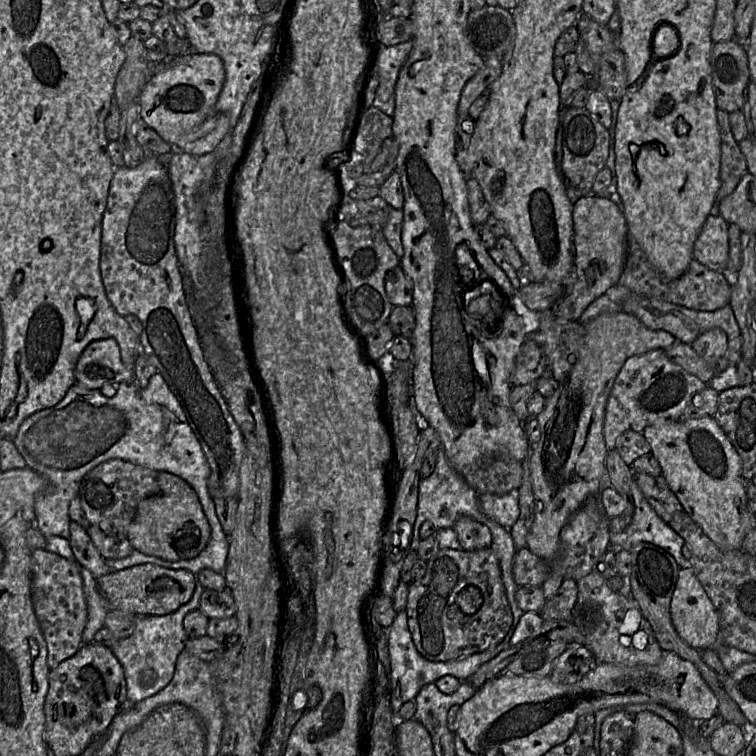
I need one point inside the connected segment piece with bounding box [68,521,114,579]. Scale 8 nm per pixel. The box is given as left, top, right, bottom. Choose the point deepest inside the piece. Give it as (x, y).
(85, 552)

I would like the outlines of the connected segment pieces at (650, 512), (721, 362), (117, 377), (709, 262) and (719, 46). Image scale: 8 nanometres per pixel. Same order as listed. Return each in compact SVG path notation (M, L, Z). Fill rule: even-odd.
M635 481L631 493L635 505L632 520L623 532L610 534L610 546L630 551L638 543L648 542L671 554L680 568L690 567L682 554L685 540L658 516Z
M720 328L703 332L692 342L691 347L706 361L715 375L730 364L727 359L728 337Z
M114 338L92 341L81 353L75 368L76 383L87 389L134 381L134 368L125 365Z
M714 211L706 219L695 243L693 256L707 268L726 273L729 261L728 223Z
M737 39L713 43L710 63L717 108L728 113L742 110L745 90L750 82L745 44Z

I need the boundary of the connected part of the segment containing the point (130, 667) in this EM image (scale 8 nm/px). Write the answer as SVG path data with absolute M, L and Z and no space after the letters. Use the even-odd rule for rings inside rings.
M196 580L190 601L180 606L176 611L166 615L136 615L135 629L129 637L103 642L113 651L123 667L127 700L130 703L139 702L157 693L172 679L177 658L188 639L183 625L184 617L189 612L199 609L199 601L203 591L204 587Z

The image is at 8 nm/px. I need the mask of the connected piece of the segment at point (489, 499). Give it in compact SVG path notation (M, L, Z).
M518 489L504 495L481 494L479 507L486 516L511 530L520 513Z

